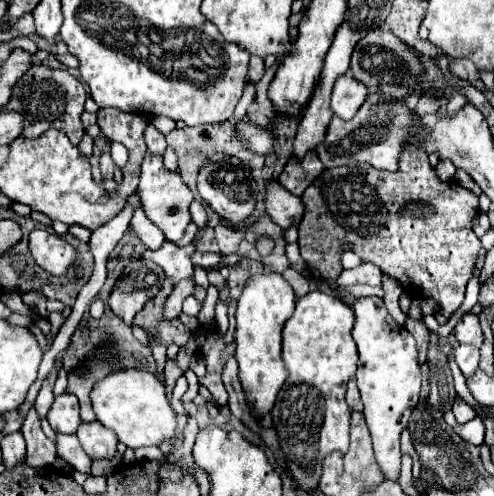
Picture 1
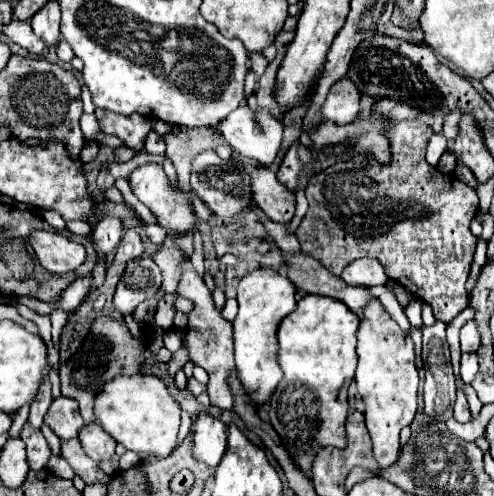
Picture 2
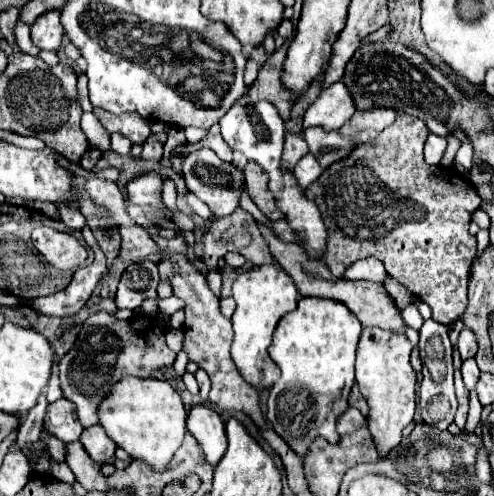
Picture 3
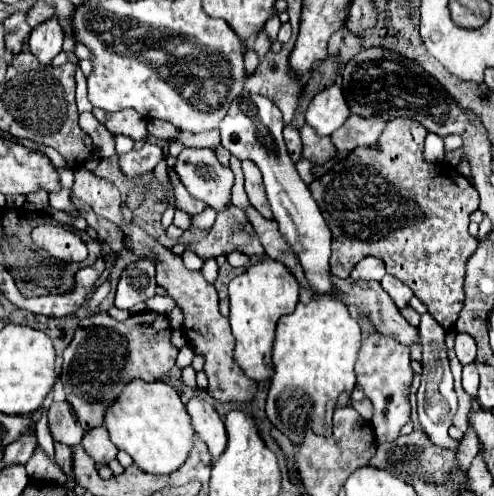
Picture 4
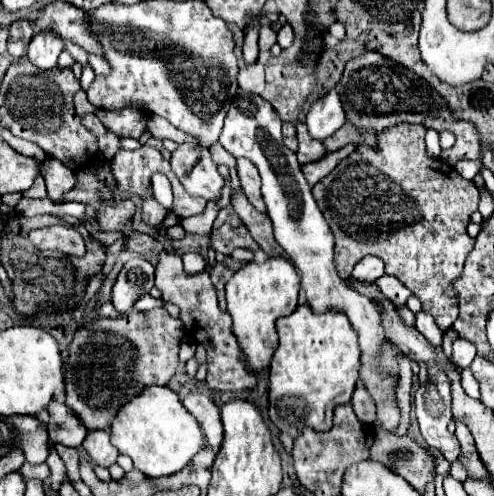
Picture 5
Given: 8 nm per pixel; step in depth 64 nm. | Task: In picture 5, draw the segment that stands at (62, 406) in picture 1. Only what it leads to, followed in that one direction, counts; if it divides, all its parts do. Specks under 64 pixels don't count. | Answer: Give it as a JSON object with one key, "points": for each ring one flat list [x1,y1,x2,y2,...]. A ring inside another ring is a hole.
{"points":[[54,400,48,406,48,412,50,412,50,422,48,422,50,440,54,444,62,444,62,446,74,446,74,448,82,446,88,430,84,428,84,424,80,424,80,420,72,412,72,408]]}

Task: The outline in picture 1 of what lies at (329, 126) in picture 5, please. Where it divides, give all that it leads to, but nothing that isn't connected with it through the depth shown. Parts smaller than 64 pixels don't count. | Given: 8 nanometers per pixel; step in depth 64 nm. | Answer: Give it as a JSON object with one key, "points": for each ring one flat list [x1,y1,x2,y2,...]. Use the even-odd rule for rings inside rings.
{"points":[[340,76,334,84,330,108,334,116,340,116,342,120,352,120,354,114,360,110,360,106,366,100,366,86,356,82,352,76]]}

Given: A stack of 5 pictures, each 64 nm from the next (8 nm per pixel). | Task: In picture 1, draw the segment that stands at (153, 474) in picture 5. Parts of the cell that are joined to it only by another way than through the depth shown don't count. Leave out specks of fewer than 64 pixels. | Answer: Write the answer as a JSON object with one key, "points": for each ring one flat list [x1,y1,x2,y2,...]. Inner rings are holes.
{"points":[[130,368,124,372,114,372,94,384,90,398,98,422,114,430,118,440,132,450,144,446,160,446,164,442,172,442,176,436,176,412,172,410,172,404,166,398,164,384,150,372]]}

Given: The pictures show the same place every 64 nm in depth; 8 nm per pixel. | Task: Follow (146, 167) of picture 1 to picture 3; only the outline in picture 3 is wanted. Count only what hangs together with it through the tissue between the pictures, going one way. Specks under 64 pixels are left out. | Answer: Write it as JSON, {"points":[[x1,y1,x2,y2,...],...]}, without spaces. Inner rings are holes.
{"points":[[142,174,128,182,128,202,130,204,144,204,152,202,152,206,162,208,164,216,172,218,172,210,162,204,162,176,160,174]]}

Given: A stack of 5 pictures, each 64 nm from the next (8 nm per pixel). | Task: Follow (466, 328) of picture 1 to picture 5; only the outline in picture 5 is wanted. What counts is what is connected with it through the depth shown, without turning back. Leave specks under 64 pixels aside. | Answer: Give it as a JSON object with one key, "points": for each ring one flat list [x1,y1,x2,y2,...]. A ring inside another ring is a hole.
{"points":[[458,338,452,346,452,360,454,364,462,370,462,368,468,368,470,362,474,360,476,356,476,346,464,338]]}

